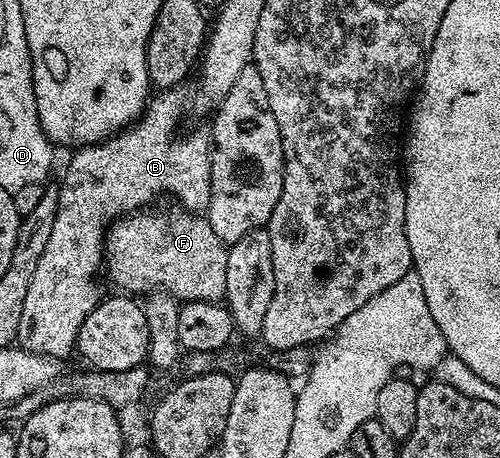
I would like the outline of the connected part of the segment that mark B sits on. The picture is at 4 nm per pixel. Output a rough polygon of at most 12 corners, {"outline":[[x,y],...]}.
{"outline":[[160,90],[81,147],[16,335],[65,358],[102,299],[110,222],[162,192],[207,213],[212,141]]}

